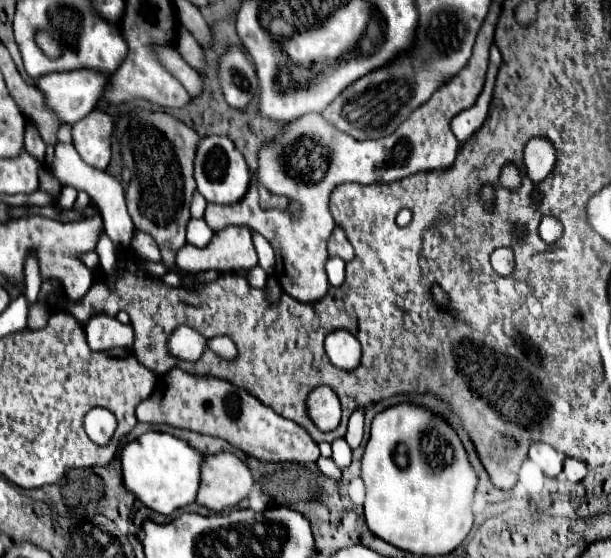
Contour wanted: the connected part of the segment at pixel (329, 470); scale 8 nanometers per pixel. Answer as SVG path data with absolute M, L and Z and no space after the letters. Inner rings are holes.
M322 457L322 459L318 461L318 469L320 469L326 477L330 477L330 479L334 479L334 481L338 481L338 479L340 479L340 469L332 463L332 459L330 459L330 457L328 457L328 459L324 459L324 457Z

